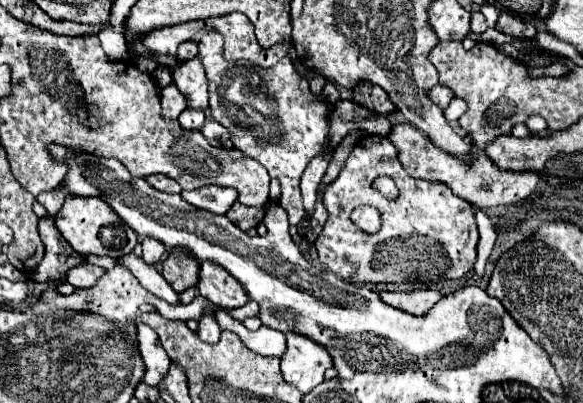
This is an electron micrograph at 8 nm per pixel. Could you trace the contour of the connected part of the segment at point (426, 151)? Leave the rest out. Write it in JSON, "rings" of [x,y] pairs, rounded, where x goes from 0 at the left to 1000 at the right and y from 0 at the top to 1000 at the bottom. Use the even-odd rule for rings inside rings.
{"rings":[[[700,305],[672,310],[666,345],[679,360],[683,395],[703,439],[755,449],[755,454],[768,459],[786,489],[806,499],[816,514],[854,514],[854,509],[889,504],[889,499],[902,494],[923,454],[923,434],[913,434],[913,429],[882,434],[875,424],[851,419],[847,404],[827,375],[816,375],[816,365],[813,365],[813,385],[816,385],[813,409],[796,414],[796,404],[782,404],[782,395],[775,395],[772,385],[762,385],[755,370],[741,365],[741,350],[731,345],[731,335],[720,320],[707,315]]]}

